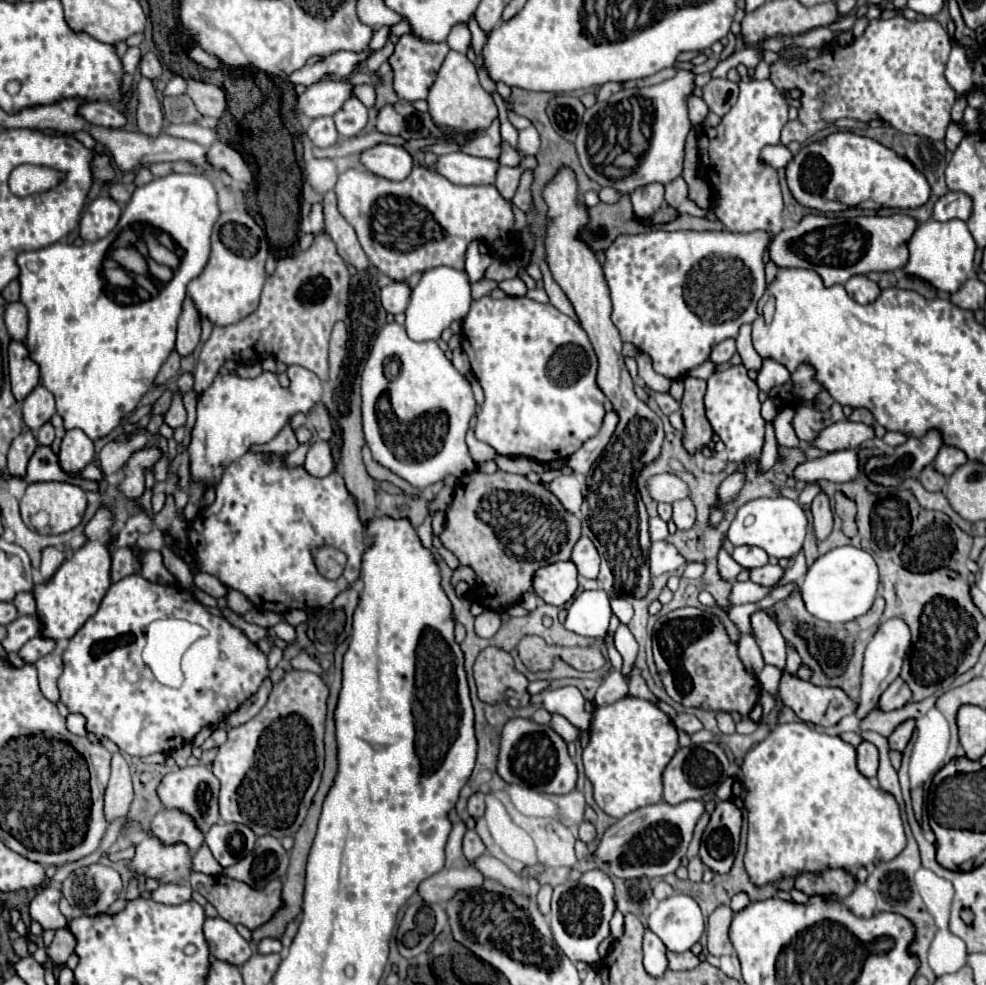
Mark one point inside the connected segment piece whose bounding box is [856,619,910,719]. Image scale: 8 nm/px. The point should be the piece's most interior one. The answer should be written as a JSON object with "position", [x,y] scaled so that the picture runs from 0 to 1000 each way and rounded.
{"position":[896,667]}

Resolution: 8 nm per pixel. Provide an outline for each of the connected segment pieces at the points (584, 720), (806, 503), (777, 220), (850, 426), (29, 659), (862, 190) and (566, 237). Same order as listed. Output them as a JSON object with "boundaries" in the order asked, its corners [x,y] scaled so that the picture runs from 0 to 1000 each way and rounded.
{"boundaries":[[[[570,697],[564,702],[550,702],[546,706],[542,706],[540,710],[544,710],[544,714],[550,714],[554,722],[558,722],[560,726],[570,726],[574,728],[582,738],[594,742],[600,734],[600,724],[596,724],[592,720],[593,710],[584,697]]],[[[820,491],[813,498],[810,505],[811,512],[815,519],[818,519],[823,515],[823,511],[828,503],[832,499],[832,495],[828,491]]],[[[745,69],[739,71],[737,79],[748,82],[751,98],[726,129],[714,131],[708,139],[712,180],[724,194],[722,216],[734,232],[744,237],[763,237],[769,232],[791,237],[795,232],[795,206],[789,176],[771,155],[777,147],[791,145],[791,133],[799,123],[799,105],[781,80],[753,82]]],[[[850,427],[836,434],[824,448],[813,448],[811,456],[813,460],[817,460],[819,454],[828,454],[832,458],[846,460],[854,456],[868,456],[882,444],[886,444],[886,436],[882,431]]],[[[32,647],[20,661],[20,669],[24,669],[26,673],[37,673],[41,667],[49,665],[53,659],[55,659],[55,651],[49,651],[49,649],[43,649],[43,647]]],[[[862,133],[844,135],[834,143],[813,149],[797,168],[797,182],[805,202],[830,214],[854,214],[860,210],[927,212],[935,210],[943,200],[939,180],[919,159]]],[[[570,172],[564,182],[554,190],[552,202],[556,206],[558,232],[554,241],[554,265],[564,287],[570,291],[578,304],[584,322],[590,334],[596,338],[596,344],[606,362],[606,381],[604,389],[615,405],[621,409],[621,415],[627,419],[629,427],[625,431],[619,450],[613,460],[606,464],[604,474],[598,476],[592,496],[590,513],[590,541],[600,547],[604,553],[611,574],[606,592],[617,602],[617,606],[641,604],[653,608],[661,598],[659,582],[659,541],[657,541],[657,519],[651,511],[649,498],[645,494],[645,484],[649,476],[669,464],[671,456],[671,427],[669,423],[643,399],[643,389],[633,371],[631,362],[631,344],[627,334],[619,326],[621,310],[617,306],[617,291],[613,289],[613,277],[602,257],[584,243],[584,237],[592,224],[596,224],[594,210],[584,198],[584,180],[578,172]]]]}

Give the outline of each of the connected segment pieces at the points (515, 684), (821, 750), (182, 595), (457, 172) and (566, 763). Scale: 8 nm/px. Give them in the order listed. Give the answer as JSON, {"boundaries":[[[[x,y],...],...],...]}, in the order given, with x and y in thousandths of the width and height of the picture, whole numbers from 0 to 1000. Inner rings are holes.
{"boundaries":[[[[493,657],[481,671],[481,691],[485,697],[485,710],[501,716],[505,714],[513,699],[531,704],[535,691],[521,679],[517,663],[507,657]]],[[[797,734],[797,736],[787,736],[785,742],[769,754],[765,760],[761,760],[755,769],[753,775],[753,785],[755,785],[755,817],[759,821],[759,860],[755,866],[755,882],[759,886],[759,892],[763,898],[773,901],[773,898],[783,898],[785,894],[793,894],[795,890],[809,890],[811,886],[826,886],[832,888],[838,882],[858,882],[862,884],[864,880],[880,880],[882,876],[899,876],[909,872],[917,860],[919,860],[919,846],[917,846],[917,836],[913,827],[913,819],[905,805],[895,803],[892,799],[884,799],[882,793],[870,783],[868,779],[868,760],[860,754],[856,754],[848,746],[834,744],[819,734]]],[[[130,584],[124,590],[112,594],[99,620],[71,649],[63,669],[65,683],[59,689],[61,712],[69,718],[71,724],[81,724],[87,728],[89,744],[116,752],[122,762],[134,769],[172,764],[193,754],[205,738],[221,736],[235,722],[239,722],[272,687],[270,665],[264,663],[262,657],[252,651],[243,639],[233,635],[227,626],[213,624],[207,614],[203,614],[191,600],[178,594],[152,592],[142,584]]],[[[454,155],[446,157],[440,168],[434,168],[434,172],[446,176],[462,188],[495,188],[503,182],[505,163],[487,161],[473,155]]],[[[517,730],[511,736],[505,766],[505,787],[513,795],[533,797],[558,807],[574,807],[584,799],[584,777],[574,762],[572,750],[560,738],[546,736],[538,730]]]]}

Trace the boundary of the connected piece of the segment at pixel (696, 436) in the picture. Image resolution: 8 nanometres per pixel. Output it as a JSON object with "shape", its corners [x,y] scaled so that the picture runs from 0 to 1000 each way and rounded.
{"shape":[[[694,385],[696,397],[692,403],[692,425],[694,425],[694,456],[700,462],[710,460],[722,446],[722,434],[714,423],[714,399],[716,387],[712,385]]]}

